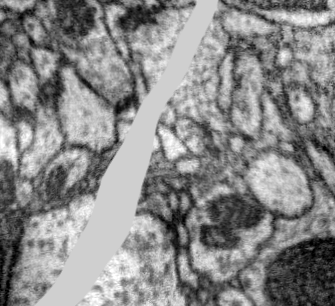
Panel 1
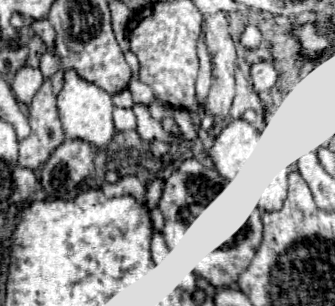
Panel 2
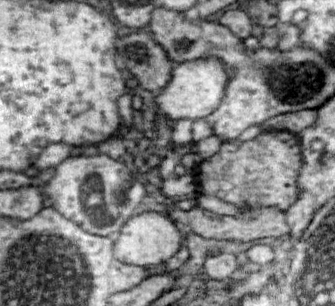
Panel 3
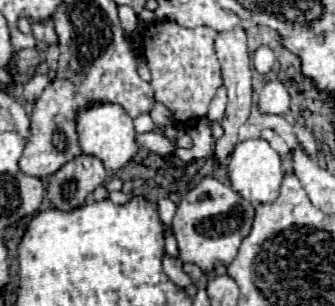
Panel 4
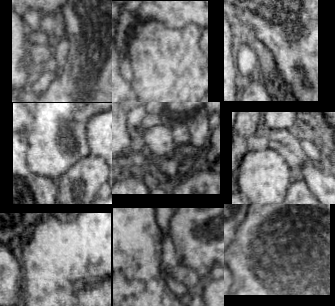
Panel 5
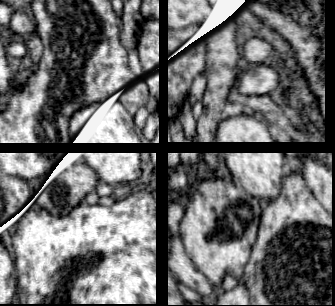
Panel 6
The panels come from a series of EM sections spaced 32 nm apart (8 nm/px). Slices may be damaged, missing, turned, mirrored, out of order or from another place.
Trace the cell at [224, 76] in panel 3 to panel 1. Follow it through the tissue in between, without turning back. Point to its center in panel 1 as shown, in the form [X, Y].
[87, 121]

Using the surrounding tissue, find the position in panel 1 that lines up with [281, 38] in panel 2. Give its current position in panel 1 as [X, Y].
[311, 59]

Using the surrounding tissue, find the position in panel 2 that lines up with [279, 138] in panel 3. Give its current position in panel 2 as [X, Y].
[136, 30]

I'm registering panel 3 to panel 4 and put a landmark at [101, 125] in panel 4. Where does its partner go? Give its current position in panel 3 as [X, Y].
[198, 88]

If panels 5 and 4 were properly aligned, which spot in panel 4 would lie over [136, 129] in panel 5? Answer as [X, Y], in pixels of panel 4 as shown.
[145, 139]

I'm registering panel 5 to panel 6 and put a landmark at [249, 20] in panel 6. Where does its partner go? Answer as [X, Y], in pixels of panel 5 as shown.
[238, 32]

